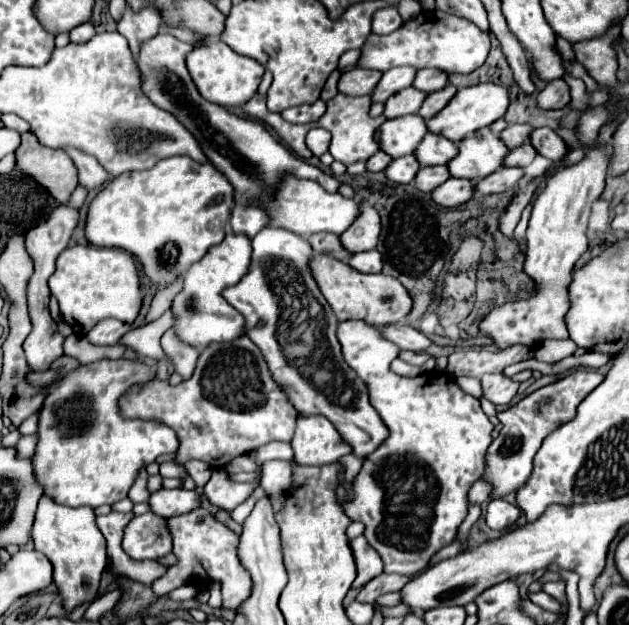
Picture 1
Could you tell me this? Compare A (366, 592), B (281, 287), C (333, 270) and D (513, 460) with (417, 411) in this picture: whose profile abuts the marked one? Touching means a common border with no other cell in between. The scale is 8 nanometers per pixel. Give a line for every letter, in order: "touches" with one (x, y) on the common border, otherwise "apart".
A: touches (396, 573)
B: touches (368, 391)
C: touches (361, 320)
D: touches (485, 458)

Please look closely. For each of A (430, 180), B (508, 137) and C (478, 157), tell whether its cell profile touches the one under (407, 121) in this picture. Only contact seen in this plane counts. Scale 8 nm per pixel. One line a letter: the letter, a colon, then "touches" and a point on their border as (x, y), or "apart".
A: apart
B: apart
C: apart

